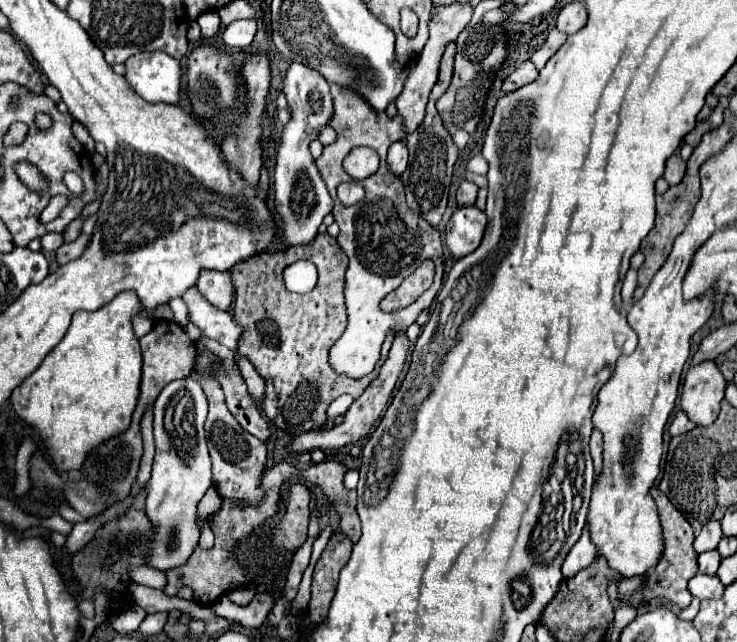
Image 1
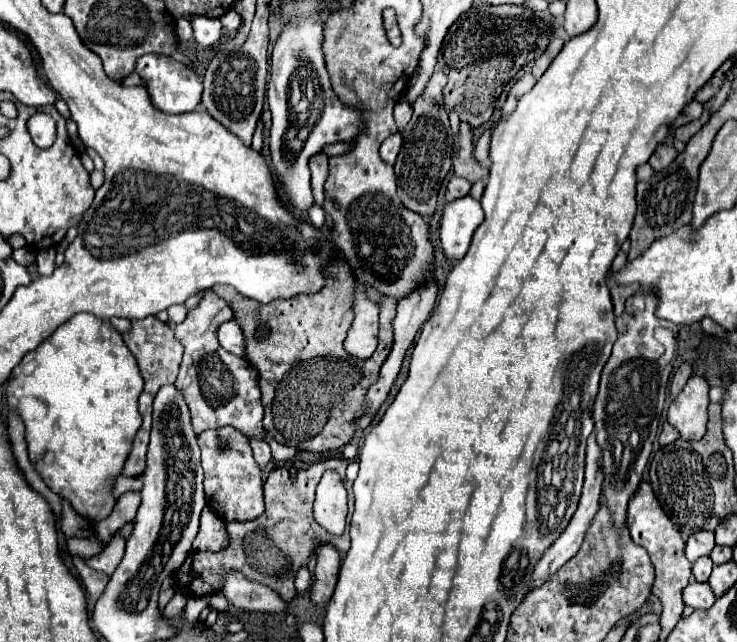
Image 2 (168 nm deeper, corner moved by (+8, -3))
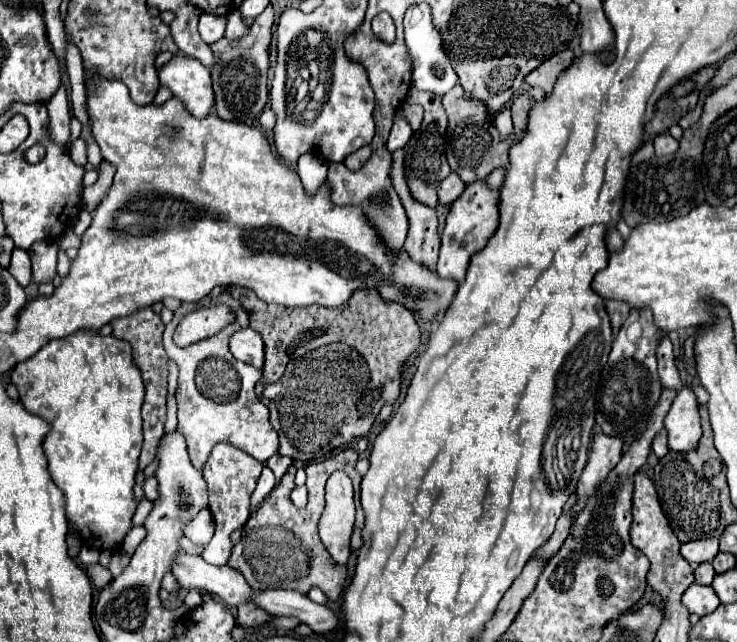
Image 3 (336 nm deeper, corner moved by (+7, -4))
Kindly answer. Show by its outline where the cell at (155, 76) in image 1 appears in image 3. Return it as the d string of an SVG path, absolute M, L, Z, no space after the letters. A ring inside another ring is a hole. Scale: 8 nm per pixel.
M173 56L171 62L159 70L159 80L163 86L171 88L173 96L179 98L193 116L205 118L211 114L211 74L197 58Z

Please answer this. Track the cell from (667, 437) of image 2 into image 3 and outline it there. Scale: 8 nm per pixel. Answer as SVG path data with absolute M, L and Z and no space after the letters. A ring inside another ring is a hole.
M661 430L653 438L653 452L657 458L663 458L667 454L667 432Z

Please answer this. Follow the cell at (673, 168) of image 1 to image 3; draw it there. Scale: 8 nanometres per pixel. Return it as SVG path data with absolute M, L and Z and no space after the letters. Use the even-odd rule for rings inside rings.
M659 134L655 140L655 154L663 156L663 154L673 154L679 148L679 142L671 136L671 134Z

